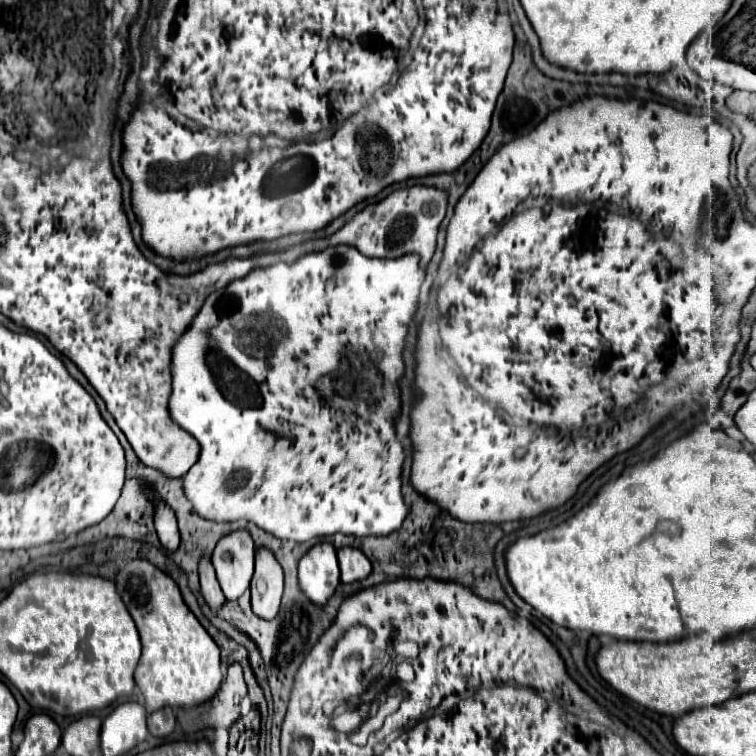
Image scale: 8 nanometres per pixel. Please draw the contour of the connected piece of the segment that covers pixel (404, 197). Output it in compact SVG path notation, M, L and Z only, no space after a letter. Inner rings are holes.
M400 188L388 194L384 200L376 204L368 204L362 212L358 212L352 220L348 220L336 234L330 236L332 244L352 244L356 246L362 254L376 256L376 258L398 258L400 254L408 252L418 252L422 256L422 262L430 262L436 250L436 238L438 238L438 228L446 216L448 210L448 190L444 188Z

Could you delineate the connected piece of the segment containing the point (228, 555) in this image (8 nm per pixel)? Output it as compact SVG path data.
M246 530L224 536L214 554L212 564L226 600L238 600L248 588L254 574L256 548Z

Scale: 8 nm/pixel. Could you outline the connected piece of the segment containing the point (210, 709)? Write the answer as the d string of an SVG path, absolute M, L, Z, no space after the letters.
M232 664L218 694L200 708L192 708L190 712L180 710L178 722L188 734L204 728L230 728L240 716L240 700L244 696L246 684L242 678L242 668L240 664Z

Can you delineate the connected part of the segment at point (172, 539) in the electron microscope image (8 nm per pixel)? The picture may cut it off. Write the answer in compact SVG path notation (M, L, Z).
M162 502L160 506L156 506L156 532L158 532L158 538L162 542L162 546L168 550L168 552L174 552L178 550L180 546L180 534L178 534L178 526L176 526L176 516L172 514L170 508L166 508Z

